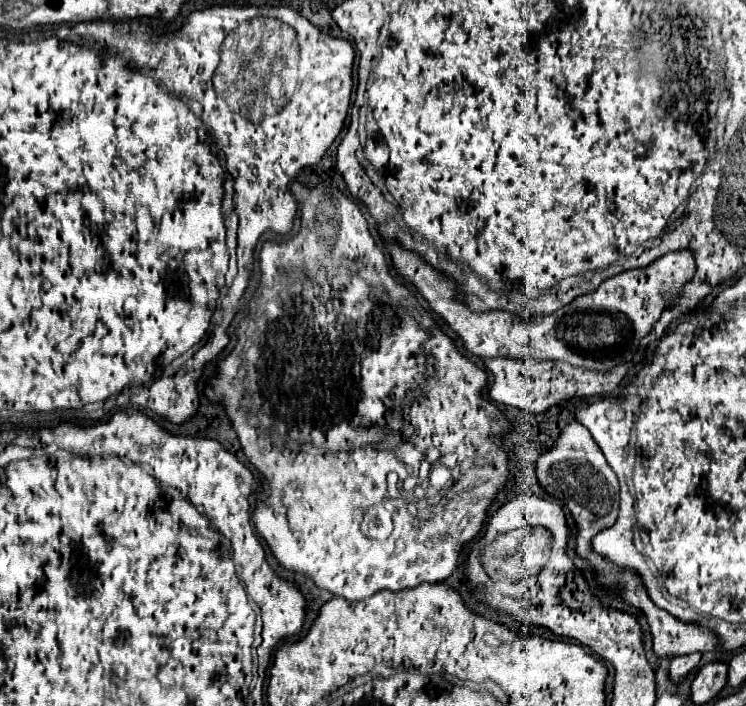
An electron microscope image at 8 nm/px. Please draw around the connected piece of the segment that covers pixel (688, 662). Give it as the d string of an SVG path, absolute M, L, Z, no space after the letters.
M686 654L680 658L672 658L670 662L670 680L674 684L680 684L700 662L700 654Z

